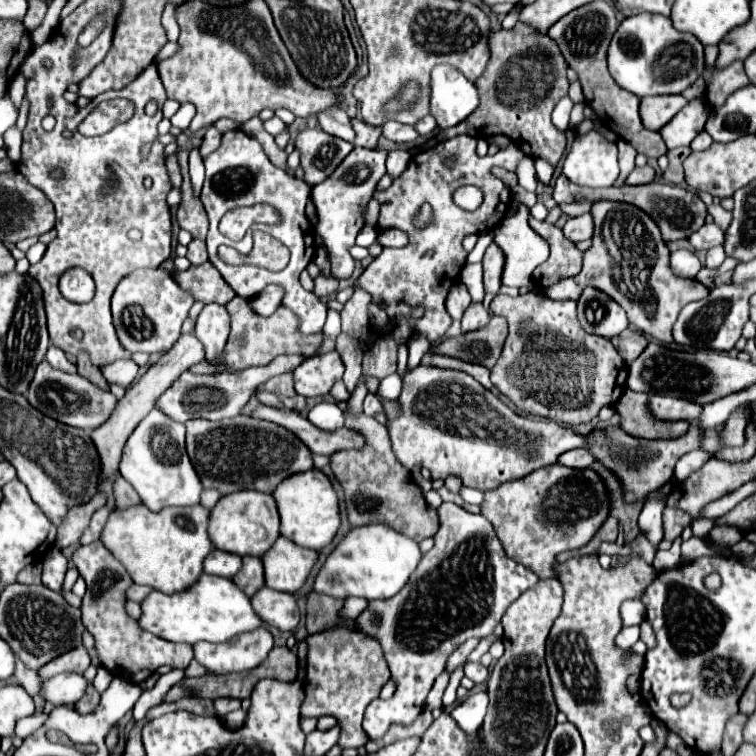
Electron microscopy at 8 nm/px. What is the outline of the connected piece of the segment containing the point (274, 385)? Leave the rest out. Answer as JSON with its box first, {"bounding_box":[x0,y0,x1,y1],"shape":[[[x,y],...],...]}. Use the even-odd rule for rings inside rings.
{"bounding_box":[264,373,296,397],"shape":[[[284,373],[284,375],[276,375],[272,377],[270,381],[264,383],[264,391],[278,391],[286,397],[294,397],[296,391],[294,391],[294,377],[292,373]]]}

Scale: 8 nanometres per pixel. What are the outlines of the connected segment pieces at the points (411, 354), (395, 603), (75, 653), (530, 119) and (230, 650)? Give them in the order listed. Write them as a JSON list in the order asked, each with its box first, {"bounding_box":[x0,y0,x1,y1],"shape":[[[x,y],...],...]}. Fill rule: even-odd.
[{"bounding_box":[408,335,430,371],"shape":[[[414,335],[414,337],[408,341],[408,371],[420,364],[420,359],[424,357],[426,349],[430,349],[430,341],[428,341],[426,337]]]},{"bounding_box":[356,503,538,739],"shape":[[[442,503],[436,511],[440,519],[440,529],[434,535],[434,547],[428,553],[422,553],[422,561],[418,563],[416,571],[410,575],[410,581],[394,597],[386,601],[370,601],[368,607],[356,619],[358,623],[356,631],[380,643],[384,651],[384,659],[392,673],[390,677],[396,683],[396,691],[390,699],[374,699],[364,713],[364,731],[370,739],[380,739],[388,731],[390,723],[402,723],[402,725],[412,723],[422,713],[426,695],[434,679],[444,671],[448,655],[458,645],[462,645],[462,641],[470,637],[482,639],[490,635],[494,627],[500,623],[508,605],[516,601],[526,589],[534,587],[534,583],[538,583],[538,577],[530,569],[506,557],[502,543],[498,541],[486,517],[482,517],[480,513],[478,515],[468,513],[456,503]],[[376,613],[382,617],[380,627],[374,627],[372,623],[372,617]]]},{"bounding_box":[38,645,90,677],"shape":[[[80,645],[78,649],[72,649],[70,653],[64,653],[62,657],[52,659],[52,661],[46,663],[44,667],[40,667],[38,673],[40,673],[42,677],[54,677],[54,675],[64,673],[64,671],[82,675],[82,673],[88,669],[88,665],[90,665],[90,655],[88,655],[86,647]]]},{"bounding_box":[444,23,568,167],"shape":[[[516,23],[510,31],[500,29],[490,33],[490,61],[474,83],[480,95],[480,105],[474,113],[470,113],[470,117],[466,117],[466,121],[446,129],[444,135],[452,139],[462,133],[472,137],[502,133],[516,145],[528,143],[528,147],[522,147],[528,157],[546,159],[552,167],[556,167],[566,149],[566,135],[552,125],[550,113],[568,93],[566,69],[568,65],[558,45],[554,45],[548,35],[538,35],[538,31],[526,27],[524,23]]]},{"bounding_box":[194,627,274,673],"shape":[[[258,627],[250,633],[232,637],[226,643],[198,641],[194,645],[194,659],[210,669],[210,673],[234,673],[260,665],[268,657],[272,647],[274,639],[270,631]]]}]

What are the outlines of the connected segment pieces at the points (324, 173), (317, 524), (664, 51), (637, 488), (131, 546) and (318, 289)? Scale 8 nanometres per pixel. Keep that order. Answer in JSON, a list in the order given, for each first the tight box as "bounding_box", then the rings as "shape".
[{"bounding_box":[294,129,352,185],"shape":[[[322,129],[298,133],[294,147],[300,151],[300,167],[304,169],[304,181],[308,185],[324,181],[352,149],[348,141],[336,139]]]},{"bounding_box":[272,469,340,551],"shape":[[[308,469],[304,473],[294,473],[294,475],[286,477],[286,481],[282,481],[274,489],[272,497],[278,505],[278,513],[280,513],[280,521],[282,521],[280,533],[284,537],[288,537],[290,541],[294,541],[300,547],[308,547],[308,549],[316,549],[316,551],[320,551],[334,539],[334,535],[340,527],[338,497],[336,497],[336,491],[330,483],[330,479],[320,469]]]},{"bounding_box":[608,13,704,97],"shape":[[[640,13],[618,25],[608,47],[608,69],[622,89],[638,97],[674,95],[704,73],[704,47],[692,33],[676,31],[668,17]]]},{"bounding_box":[584,423,704,497],"shape":[[[692,423],[690,429],[682,437],[658,439],[658,441],[632,437],[632,435],[624,433],[620,427],[610,425],[606,429],[596,429],[596,431],[588,433],[584,449],[588,449],[596,457],[596,461],[600,461],[606,469],[610,469],[618,477],[618,481],[624,489],[624,497],[642,497],[642,495],[666,485],[674,475],[676,461],[684,453],[698,449],[702,445],[702,439],[704,439],[704,429],[700,429],[698,423]]]},{"bounding_box":[100,505,212,593],"shape":[[[134,505],[110,511],[100,541],[122,561],[134,583],[150,585],[162,593],[178,593],[196,583],[202,575],[202,561],[212,551],[206,523],[208,509],[202,505],[164,507],[158,513],[150,511],[146,505]]]},{"bounding_box":[314,271,338,293],"shape":[[[322,271],[318,273],[318,277],[314,277],[314,293],[336,293],[336,289],[338,289],[336,277],[328,277]]]}]

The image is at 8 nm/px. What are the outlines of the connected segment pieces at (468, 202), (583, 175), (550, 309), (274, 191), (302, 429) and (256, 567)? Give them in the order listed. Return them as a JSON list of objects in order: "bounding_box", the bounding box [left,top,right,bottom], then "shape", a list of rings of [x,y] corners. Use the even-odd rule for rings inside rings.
[{"bounding_box":[452,185,482,211],"shape":[[[464,185],[464,187],[458,187],[454,193],[452,193],[452,201],[460,207],[460,209],[466,209],[466,211],[474,211],[482,205],[482,191],[478,187],[472,187],[472,185]]]},{"bounding_box":[564,131,618,187],"shape":[[[596,131],[578,135],[564,159],[564,175],[576,185],[612,187],[618,179],[618,147]]]},{"bounding_box":[490,293,628,425],"shape":[[[532,293],[518,297],[496,295],[490,303],[490,309],[492,313],[506,317],[510,327],[510,335],[504,343],[504,351],[498,359],[498,365],[492,367],[492,383],[518,409],[556,423],[582,425],[592,421],[598,415],[600,407],[616,403],[624,393],[628,377],[628,367],[624,359],[618,355],[618,351],[606,337],[590,335],[580,327],[574,301],[552,301]],[[526,319],[530,319],[530,325],[524,329],[524,333],[520,333],[520,323]]]},{"bounding_box":[200,129,326,333],"shape":[[[240,129],[224,133],[222,145],[204,159],[204,165],[206,165],[206,181],[204,181],[204,187],[202,187],[200,201],[202,201],[202,205],[208,213],[208,221],[210,221],[210,231],[208,231],[208,239],[206,239],[210,263],[220,271],[224,281],[240,297],[260,293],[270,283],[284,285],[288,289],[286,291],[286,307],[294,309],[294,313],[300,315],[300,331],[302,333],[322,331],[324,321],[326,321],[326,307],[322,307],[322,301],[314,293],[306,291],[300,285],[300,273],[302,273],[302,269],[306,269],[306,265],[314,257],[314,227],[310,225],[310,221],[304,213],[306,201],[310,199],[310,187],[306,185],[304,195],[290,195],[294,191],[294,179],[290,175],[286,175],[286,171],[276,169],[270,163],[270,159],[266,157],[262,145],[254,137],[246,135]],[[256,203],[272,205],[280,215],[280,223],[254,225],[250,231],[246,231],[242,241],[232,241],[218,231],[218,223],[220,223],[220,219],[226,211],[230,211],[234,207],[244,207],[244,205],[256,205]],[[252,231],[264,231],[264,233],[276,237],[278,241],[282,241],[290,249],[292,255],[290,255],[290,263],[288,263],[286,269],[282,269],[280,273],[274,273],[274,271],[268,271],[264,267],[256,267],[256,265],[230,267],[230,265],[226,265],[218,259],[218,255],[216,255],[218,245],[230,245],[230,247],[238,249],[242,255],[248,255],[250,249],[252,249]]]},{"bounding_box":[252,405,364,455],"shape":[[[258,405],[252,417],[282,425],[284,429],[292,431],[312,453],[318,453],[318,455],[328,455],[342,449],[358,449],[364,445],[364,439],[360,433],[354,433],[346,427],[338,431],[322,431],[296,411],[280,411],[276,407]]]},{"bounding_box":[232,557,264,597],"shape":[[[242,557],[242,569],[232,577],[232,581],[248,595],[252,597],[260,587],[264,587],[264,569],[262,561],[258,557]]]}]

